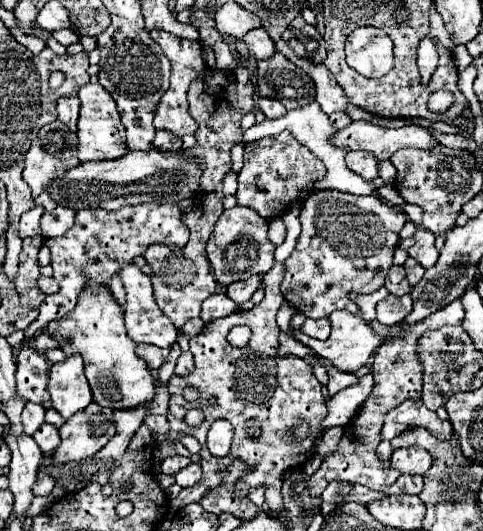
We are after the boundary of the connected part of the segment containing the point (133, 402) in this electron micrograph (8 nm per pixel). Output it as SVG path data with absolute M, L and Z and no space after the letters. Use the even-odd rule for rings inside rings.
M90 284L78 296L78 304L66 318L54 320L46 326L50 336L60 340L60 348L68 354L80 354L84 358L86 378L92 386L94 402L114 408L128 410L150 404L156 394L156 380L146 360L136 354L136 344L126 336L122 322L122 308L114 302L110 290L104 284Z

